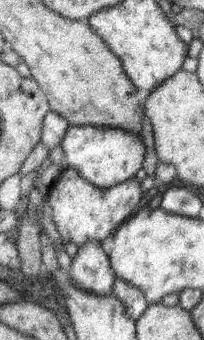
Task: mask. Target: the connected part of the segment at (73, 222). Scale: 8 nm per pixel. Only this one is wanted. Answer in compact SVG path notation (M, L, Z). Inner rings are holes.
M70 166L62 170L60 177L52 185L51 192L48 194L50 197L49 204L52 207L52 222L56 225L62 244L73 243L79 247L85 245L86 242L100 243L113 235L118 225L126 222L137 211L144 194L140 189L140 183L138 179L132 178L110 188L100 188L84 180L79 172Z

